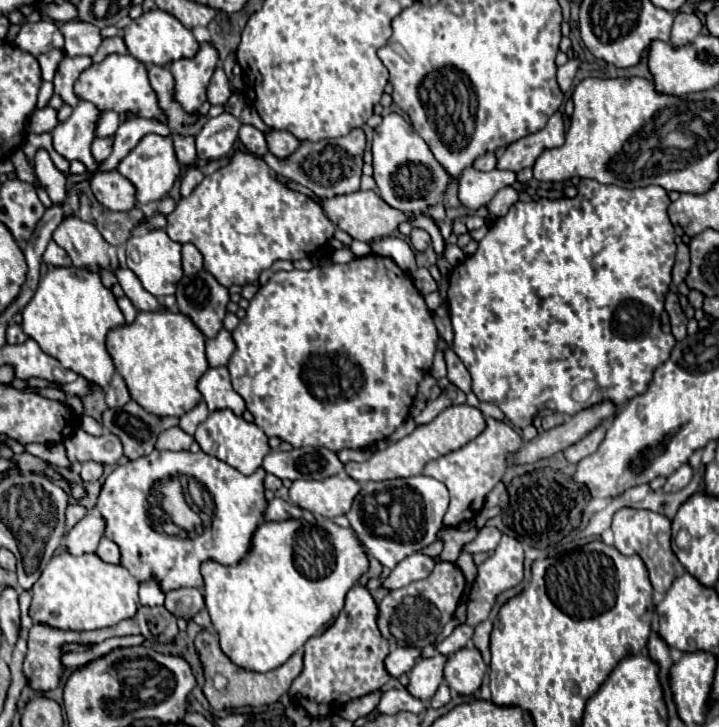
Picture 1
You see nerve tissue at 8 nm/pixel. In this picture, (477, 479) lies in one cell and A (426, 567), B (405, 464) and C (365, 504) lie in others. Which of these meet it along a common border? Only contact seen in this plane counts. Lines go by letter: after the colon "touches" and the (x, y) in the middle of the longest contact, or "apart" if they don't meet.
A: apart
B: touches (457, 448)
C: touches (447, 491)

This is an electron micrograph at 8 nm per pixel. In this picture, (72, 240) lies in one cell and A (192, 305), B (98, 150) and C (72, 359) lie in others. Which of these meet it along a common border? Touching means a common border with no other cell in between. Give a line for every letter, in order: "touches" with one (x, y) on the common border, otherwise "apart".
A: apart
B: apart
C: touches (85, 268)

